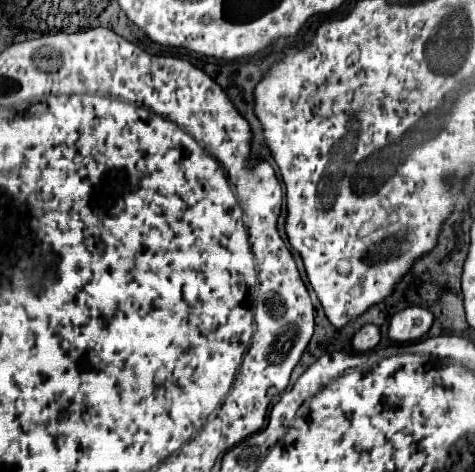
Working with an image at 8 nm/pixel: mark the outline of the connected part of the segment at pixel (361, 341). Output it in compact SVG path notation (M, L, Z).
M367 324L359 332L355 332L355 336L351 338L351 348L353 352L369 352L377 346L379 338L381 338L379 328L373 324Z

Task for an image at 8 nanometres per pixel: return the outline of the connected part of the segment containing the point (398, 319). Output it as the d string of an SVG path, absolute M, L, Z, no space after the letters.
M411 306L397 312L391 322L387 336L393 342L413 342L427 334L433 324L433 314L421 306Z

